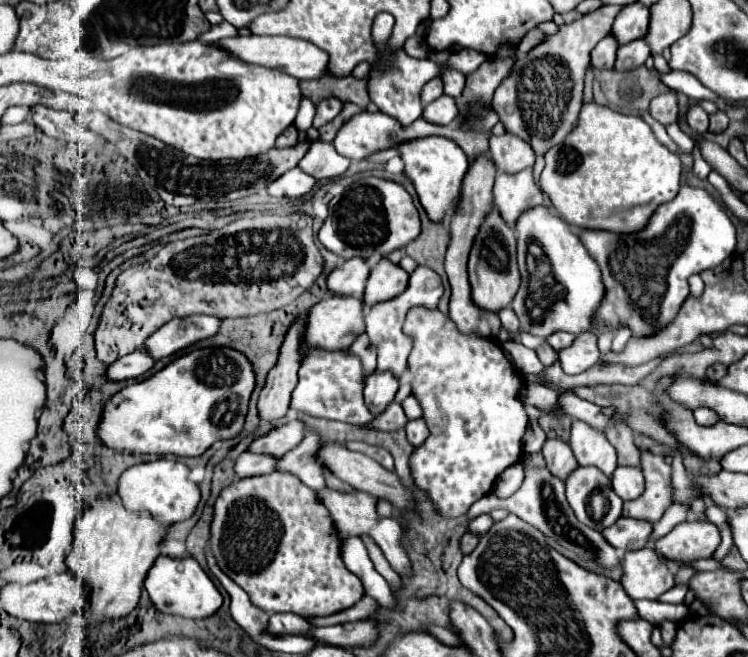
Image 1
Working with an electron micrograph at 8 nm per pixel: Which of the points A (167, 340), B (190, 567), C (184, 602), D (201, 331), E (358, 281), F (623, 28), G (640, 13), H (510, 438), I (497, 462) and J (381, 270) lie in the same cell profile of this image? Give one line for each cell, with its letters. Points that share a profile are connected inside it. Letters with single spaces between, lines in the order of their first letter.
A D
B C
E
F G
H I
J

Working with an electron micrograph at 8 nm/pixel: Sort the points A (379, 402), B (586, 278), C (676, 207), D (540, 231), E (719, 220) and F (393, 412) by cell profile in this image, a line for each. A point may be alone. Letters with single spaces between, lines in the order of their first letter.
A
B D
C E
F

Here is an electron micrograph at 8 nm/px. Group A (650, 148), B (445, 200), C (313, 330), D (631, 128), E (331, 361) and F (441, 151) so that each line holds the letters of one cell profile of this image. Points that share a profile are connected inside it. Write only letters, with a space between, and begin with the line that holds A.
A D
B F
C
E

